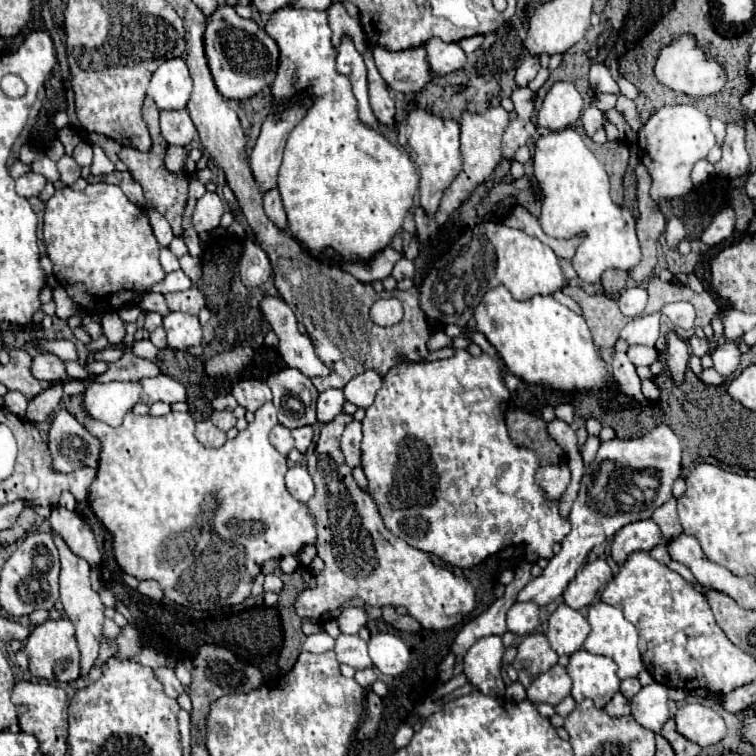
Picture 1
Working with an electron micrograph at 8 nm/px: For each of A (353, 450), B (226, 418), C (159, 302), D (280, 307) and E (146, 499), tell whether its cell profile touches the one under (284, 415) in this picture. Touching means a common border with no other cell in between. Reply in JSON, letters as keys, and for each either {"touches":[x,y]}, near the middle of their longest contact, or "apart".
{"A":"apart","B":"apart","C":"apart","D":{"touches":[299,370]},"E":{"touches":[275,408]}}

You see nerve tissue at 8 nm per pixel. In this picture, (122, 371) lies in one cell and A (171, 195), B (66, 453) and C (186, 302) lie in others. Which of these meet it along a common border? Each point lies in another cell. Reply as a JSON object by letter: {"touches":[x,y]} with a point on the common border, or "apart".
{"A":"apart","B":"apart","C":"apart"}

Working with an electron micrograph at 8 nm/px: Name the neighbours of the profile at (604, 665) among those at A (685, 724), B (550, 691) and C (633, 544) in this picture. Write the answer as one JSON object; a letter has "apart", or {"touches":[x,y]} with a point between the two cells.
{"A":"apart","B":{"touches":[570,679]},"C":"apart"}

